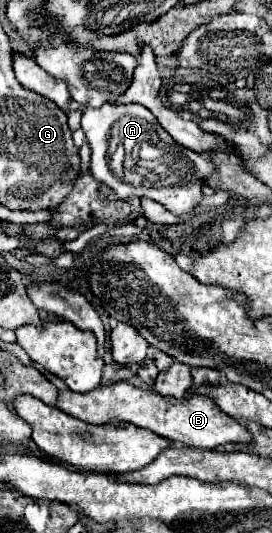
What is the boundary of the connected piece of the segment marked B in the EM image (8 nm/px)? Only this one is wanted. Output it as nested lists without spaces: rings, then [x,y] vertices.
[[[126,380],[108,382],[108,384],[102,382],[96,390],[86,394],[64,390],[58,394],[56,408],[78,420],[92,424],[106,424],[112,420],[130,422],[134,426],[152,430],[154,434],[170,442],[178,442],[194,448],[216,448],[218,444],[226,444],[226,442],[250,442],[250,432],[238,420],[226,416],[214,404],[214,400],[210,400],[210,396],[192,394],[184,398],[172,398],[172,396],[154,394],[152,390],[142,390]]]

